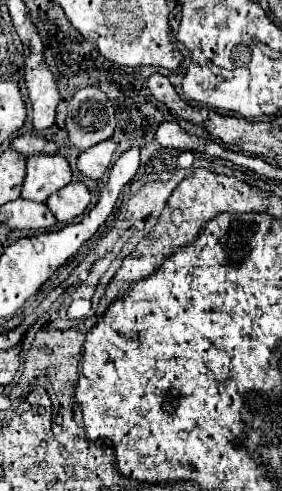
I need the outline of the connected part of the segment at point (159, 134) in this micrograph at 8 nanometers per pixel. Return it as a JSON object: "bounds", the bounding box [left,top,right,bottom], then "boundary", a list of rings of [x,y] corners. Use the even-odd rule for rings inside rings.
{"bounds":[156,121,204,151],"boundary":[[[176,121],[160,123],[160,127],[156,131],[156,141],[162,147],[172,147],[172,149],[180,149],[180,151],[204,149],[204,139],[188,135]]]}

